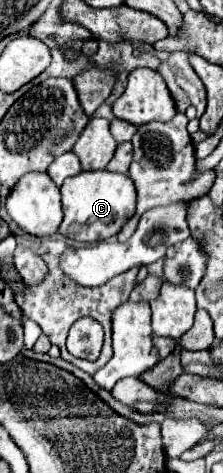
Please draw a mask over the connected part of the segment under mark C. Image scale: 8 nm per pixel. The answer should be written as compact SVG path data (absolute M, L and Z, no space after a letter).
M81 171L75 177L69 177L61 185L63 197L63 223L59 233L63 237L73 237L77 241L105 241L115 237L121 227L135 213L137 191L129 175L119 175L111 171Z

